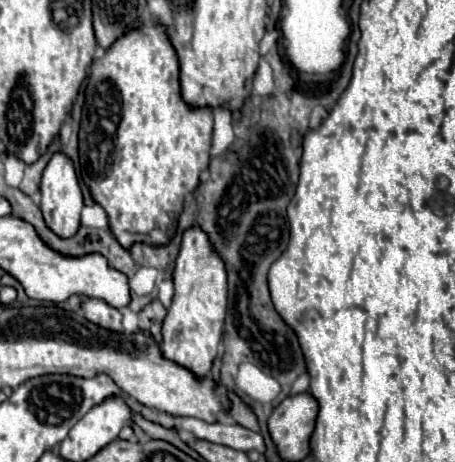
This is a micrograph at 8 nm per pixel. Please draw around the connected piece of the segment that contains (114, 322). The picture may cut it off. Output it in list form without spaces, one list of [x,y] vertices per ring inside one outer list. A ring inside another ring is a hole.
[[[82,296],[82,312],[90,322],[96,322],[98,326],[108,328],[108,330],[122,332],[122,314],[118,308],[110,306],[108,302],[100,298]]]

